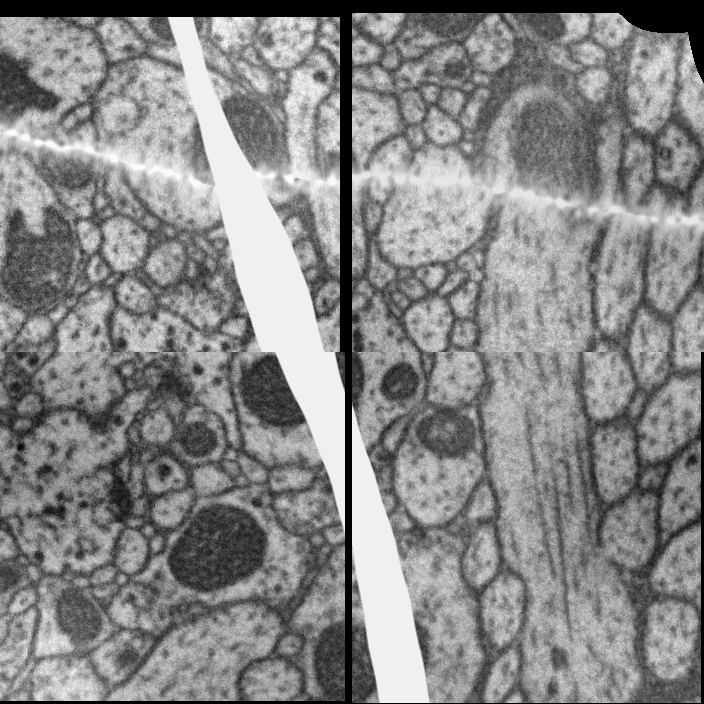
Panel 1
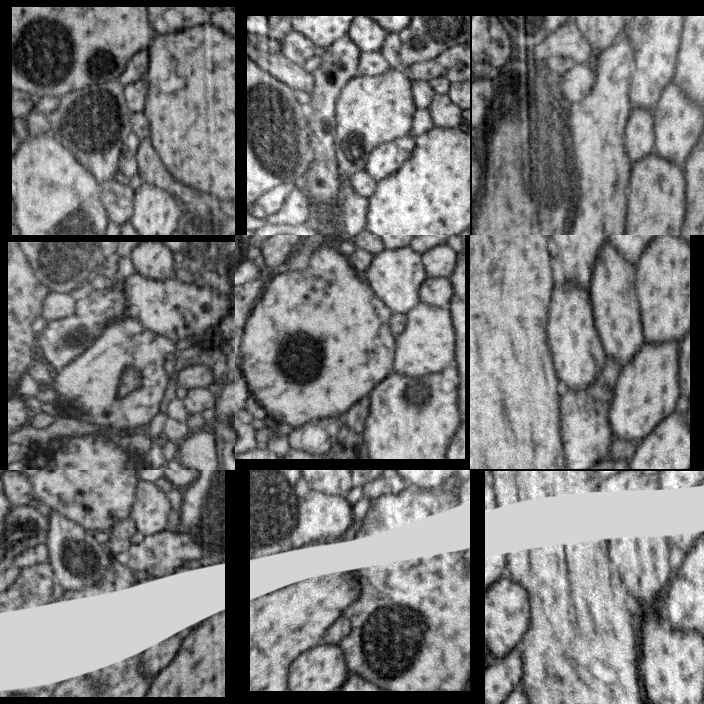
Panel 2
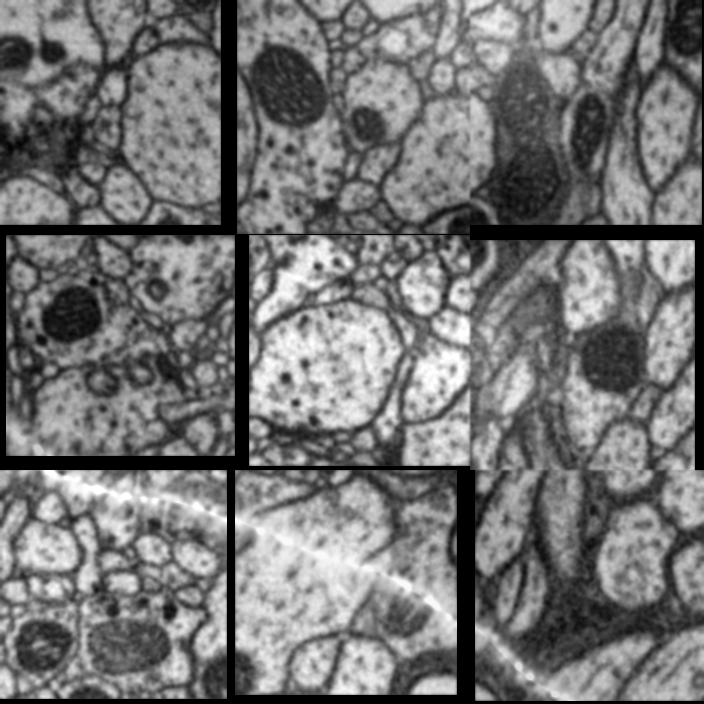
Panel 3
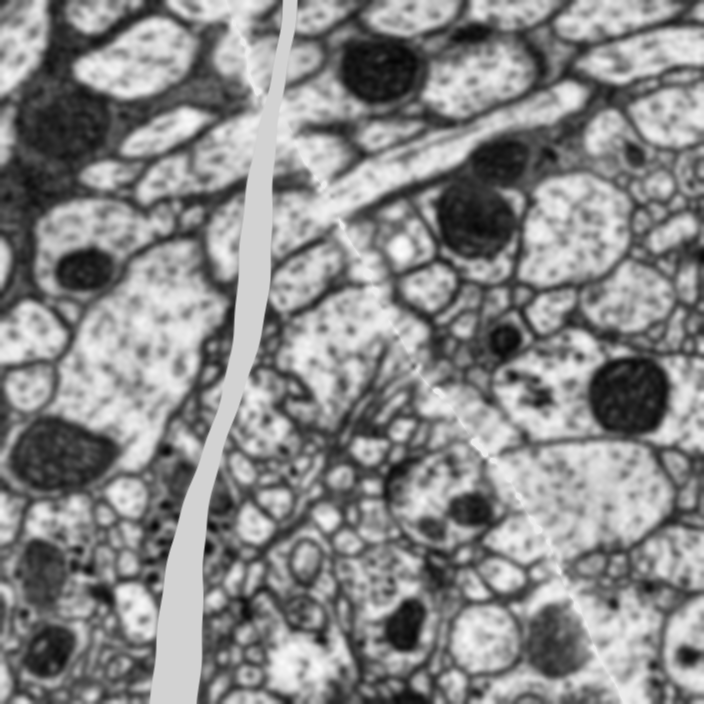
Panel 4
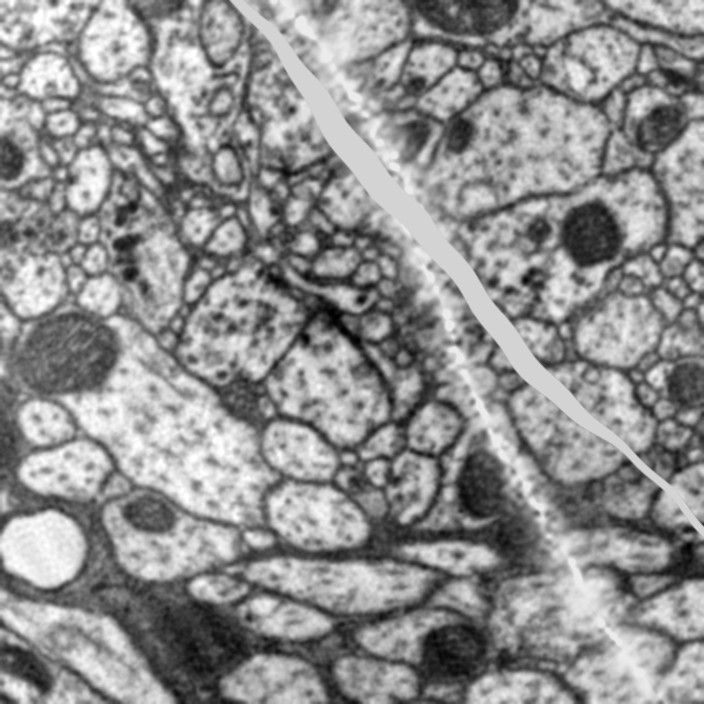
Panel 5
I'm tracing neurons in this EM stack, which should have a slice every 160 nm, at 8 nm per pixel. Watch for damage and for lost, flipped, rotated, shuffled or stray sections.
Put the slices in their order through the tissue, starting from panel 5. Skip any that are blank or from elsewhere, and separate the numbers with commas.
5, 4, 3, 2, 1

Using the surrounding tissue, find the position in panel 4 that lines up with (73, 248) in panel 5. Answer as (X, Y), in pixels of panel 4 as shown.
(107, 540)

